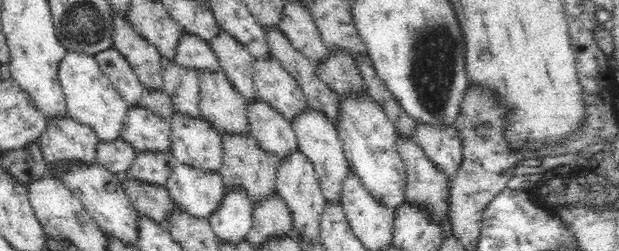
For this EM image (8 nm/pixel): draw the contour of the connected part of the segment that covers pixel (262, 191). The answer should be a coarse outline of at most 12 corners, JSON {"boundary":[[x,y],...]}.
{"boundary":[[251,132],[221,137],[226,191],[276,194],[280,157]]}

